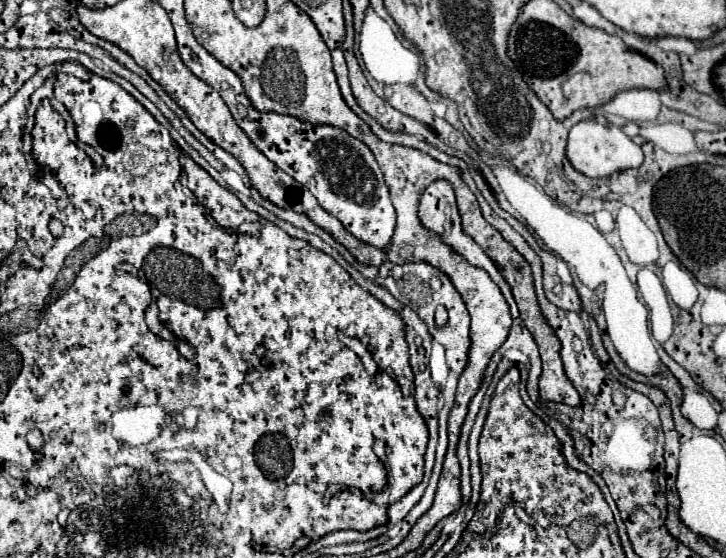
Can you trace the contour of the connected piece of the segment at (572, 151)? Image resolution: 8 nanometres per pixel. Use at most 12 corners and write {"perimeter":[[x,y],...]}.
{"perimeter":[[584,119],[566,157],[588,177],[610,177],[644,159],[620,127]]}

